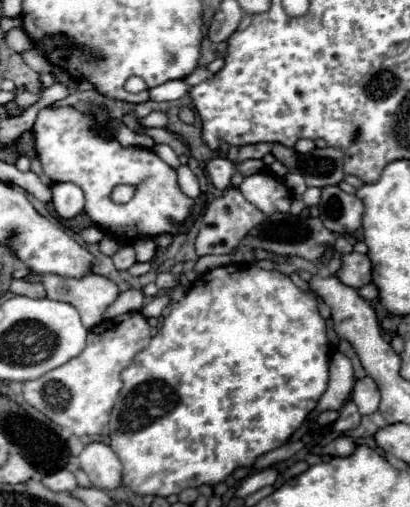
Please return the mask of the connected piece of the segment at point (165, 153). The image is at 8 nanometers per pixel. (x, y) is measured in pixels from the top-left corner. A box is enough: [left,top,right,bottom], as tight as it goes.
[153,144,179,168]

